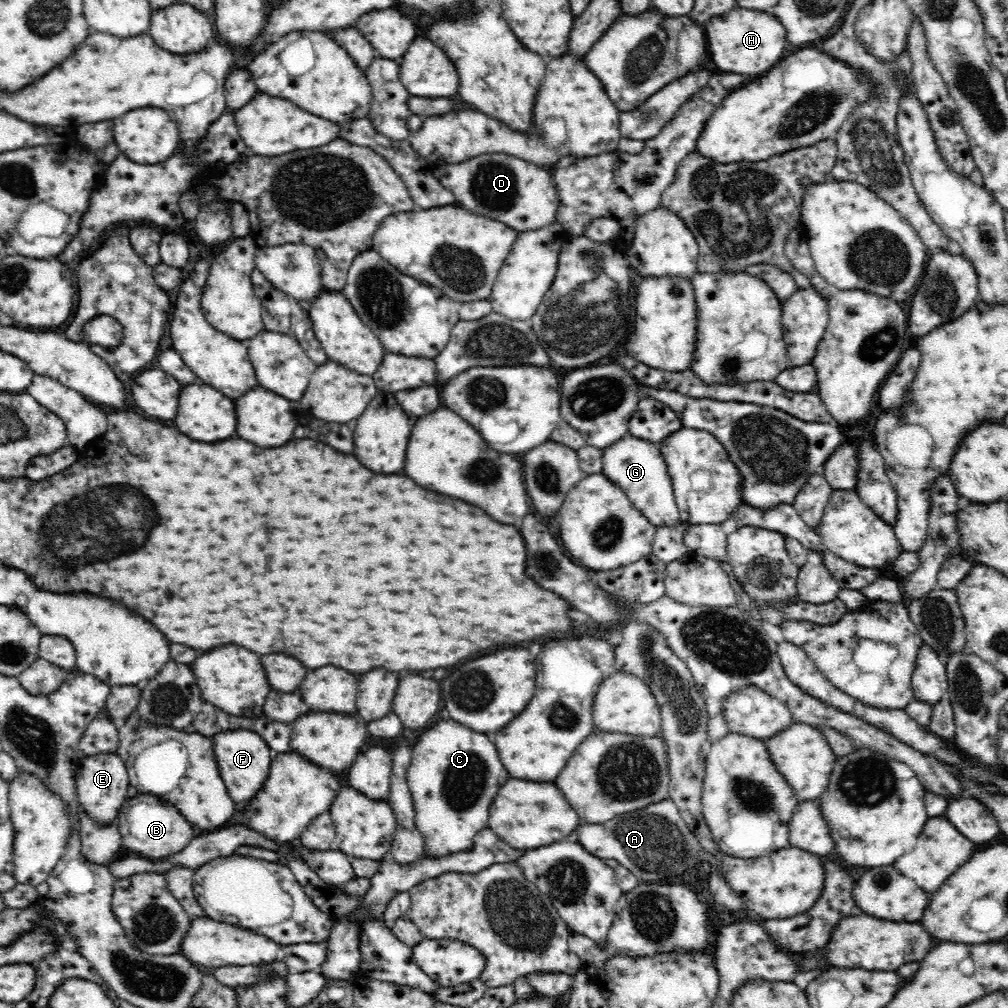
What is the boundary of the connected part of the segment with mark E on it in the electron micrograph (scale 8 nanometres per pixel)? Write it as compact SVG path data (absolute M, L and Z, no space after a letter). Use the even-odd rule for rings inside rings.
M96 754L77 761L77 799L84 812L98 826L108 826L117 820L118 813L128 799L127 790L131 786L123 760L114 754Z

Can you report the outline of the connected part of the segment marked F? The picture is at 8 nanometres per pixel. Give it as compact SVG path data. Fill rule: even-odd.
M250 730L219 732L211 739L214 742L214 752L216 752L216 760L218 760L220 777L224 778L223 782L226 782L232 800L236 804L244 804L246 800L254 798L254 794L264 784L268 770L270 770L270 762L272 762L270 748L266 742L256 732L250 732Z

